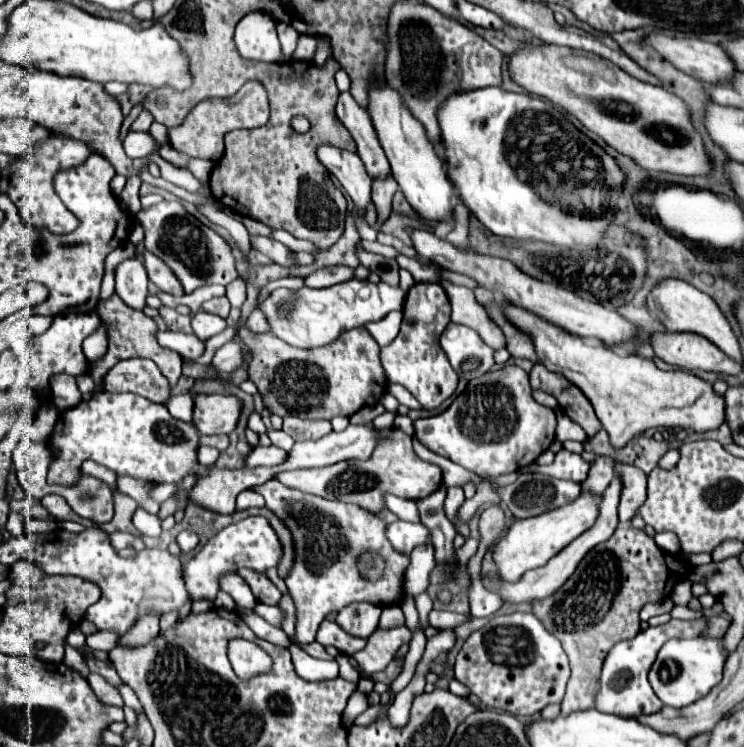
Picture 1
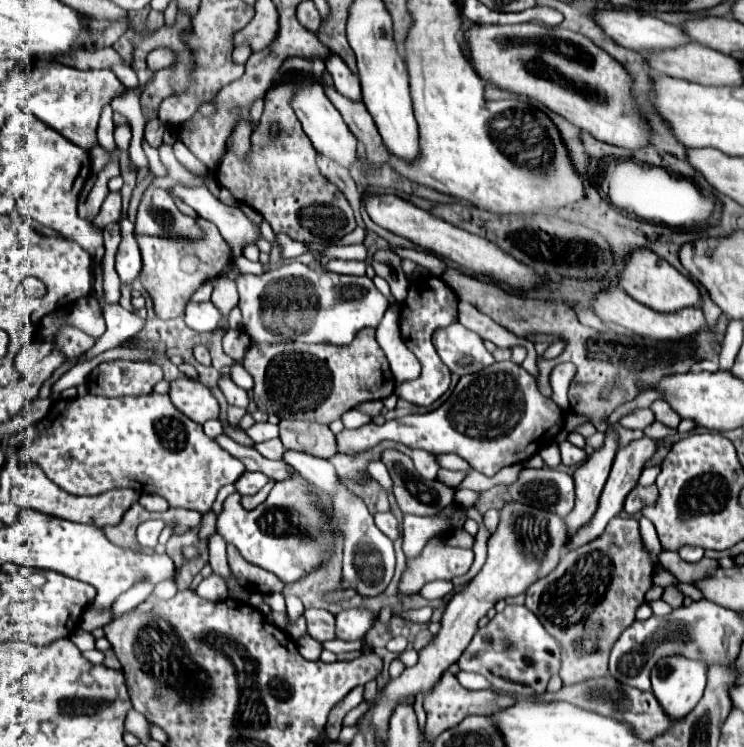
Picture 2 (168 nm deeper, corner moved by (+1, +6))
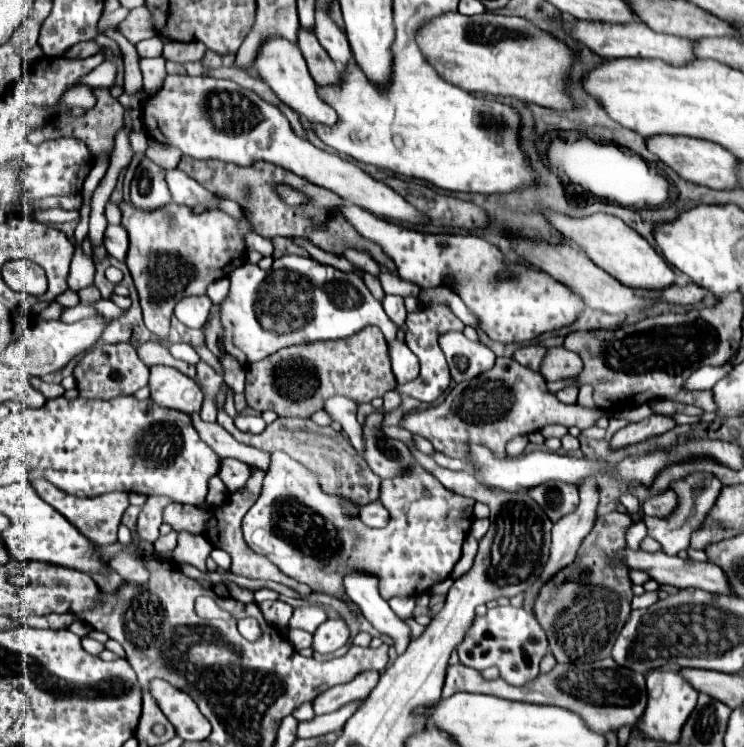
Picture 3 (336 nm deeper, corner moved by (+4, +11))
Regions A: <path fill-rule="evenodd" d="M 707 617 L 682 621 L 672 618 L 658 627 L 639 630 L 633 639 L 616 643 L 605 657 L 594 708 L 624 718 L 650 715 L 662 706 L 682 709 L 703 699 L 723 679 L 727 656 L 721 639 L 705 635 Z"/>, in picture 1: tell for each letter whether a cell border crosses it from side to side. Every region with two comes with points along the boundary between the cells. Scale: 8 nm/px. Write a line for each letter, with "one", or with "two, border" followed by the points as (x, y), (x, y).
A: two, border (703, 635), (694, 638), (670, 638), (657, 652), (648, 672), (648, 681), (663, 705)

